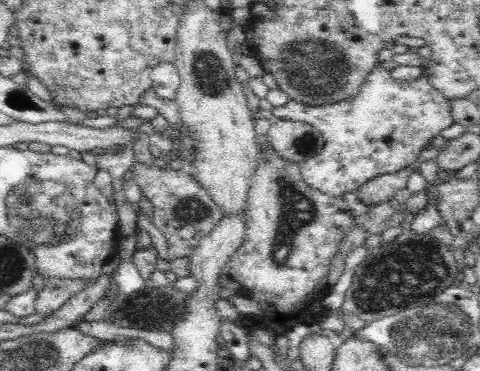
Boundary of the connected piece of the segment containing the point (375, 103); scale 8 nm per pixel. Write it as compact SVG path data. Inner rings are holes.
M382 61L369 70L360 92L348 101L320 108L289 100L283 106L274 107L272 112L274 120L302 122L321 134L324 146L320 154L299 162L297 165L301 181L308 188L317 190L330 198L351 196L362 183L375 176L395 173L402 168L412 166L424 150L432 148L432 140L455 123L454 115L452 115L452 102L440 93L426 76L415 81L396 78L392 75L392 69L388 70L386 66L382 66Z

